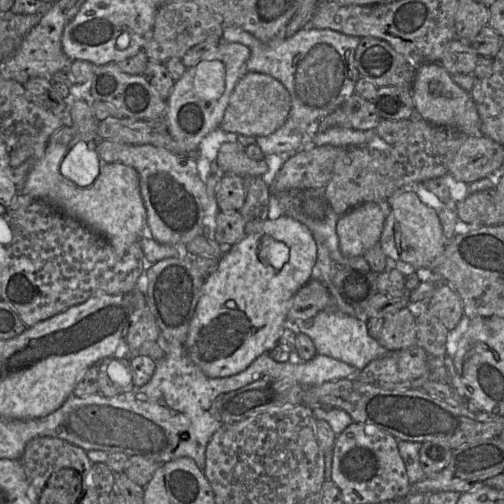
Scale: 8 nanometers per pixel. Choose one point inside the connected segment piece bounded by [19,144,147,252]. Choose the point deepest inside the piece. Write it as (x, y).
(112, 206)

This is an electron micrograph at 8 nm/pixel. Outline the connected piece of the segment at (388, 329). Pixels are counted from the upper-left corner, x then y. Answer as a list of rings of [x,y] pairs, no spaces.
[[[408,308],[387,314],[378,342],[389,351],[417,346],[416,317]]]

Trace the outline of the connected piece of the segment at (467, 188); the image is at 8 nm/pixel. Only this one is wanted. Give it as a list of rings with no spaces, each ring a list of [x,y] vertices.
[[[447,173],[444,176],[426,180],[421,184],[417,184],[417,186],[421,185],[426,190],[434,194],[444,206],[455,206],[456,211],[456,204],[464,200],[468,195],[481,190],[493,187],[495,188],[495,179],[496,177],[484,177],[476,182],[466,184],[456,181],[450,174]]]

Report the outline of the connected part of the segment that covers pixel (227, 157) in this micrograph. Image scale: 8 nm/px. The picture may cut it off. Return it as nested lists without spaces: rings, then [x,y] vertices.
[[[237,141],[222,144],[216,163],[224,174],[235,174],[240,177],[262,176],[268,171],[267,162],[252,160],[246,154],[245,148]]]

